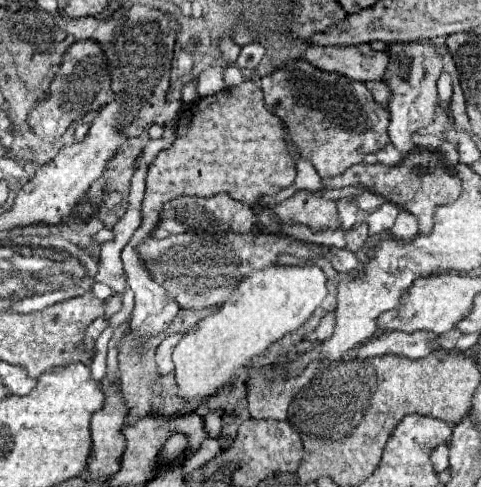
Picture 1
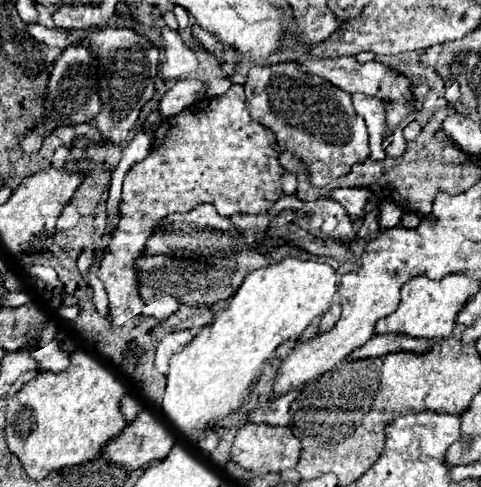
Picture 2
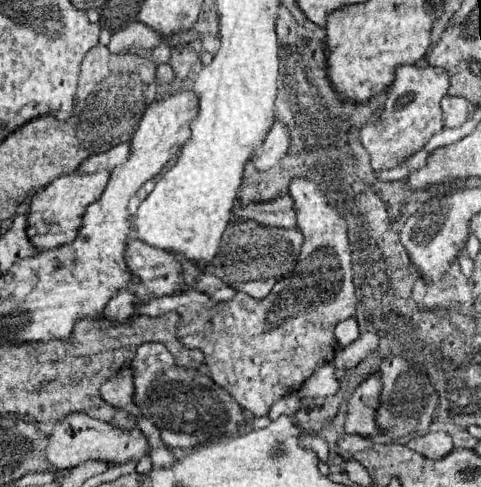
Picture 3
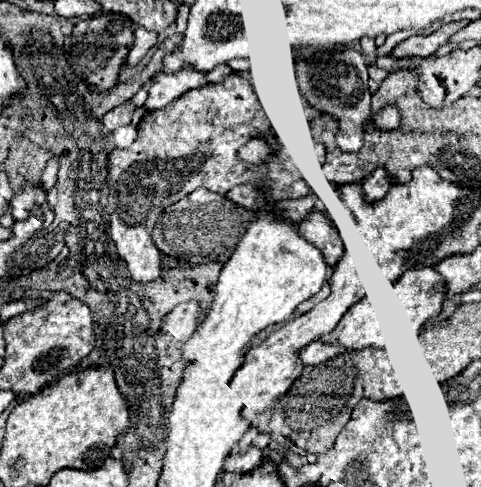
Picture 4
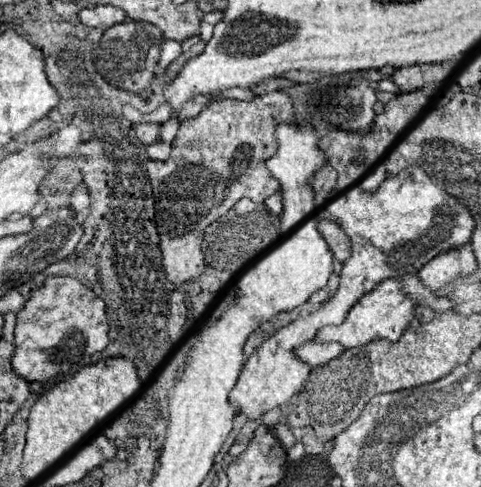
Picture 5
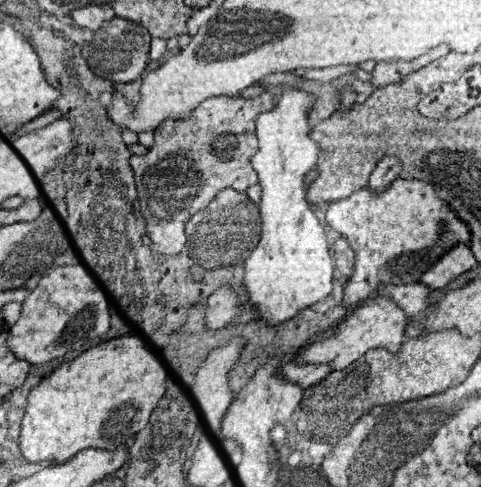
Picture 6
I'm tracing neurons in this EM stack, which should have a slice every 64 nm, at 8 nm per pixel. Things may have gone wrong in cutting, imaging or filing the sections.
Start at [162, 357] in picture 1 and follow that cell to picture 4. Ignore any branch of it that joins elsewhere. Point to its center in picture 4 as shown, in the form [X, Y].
[178, 326]

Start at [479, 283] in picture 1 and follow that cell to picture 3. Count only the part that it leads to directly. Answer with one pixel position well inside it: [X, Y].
[54, 215]

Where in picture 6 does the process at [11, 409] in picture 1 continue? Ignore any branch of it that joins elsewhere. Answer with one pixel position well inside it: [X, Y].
[98, 401]

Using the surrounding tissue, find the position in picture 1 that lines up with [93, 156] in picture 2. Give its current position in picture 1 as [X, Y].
[113, 140]

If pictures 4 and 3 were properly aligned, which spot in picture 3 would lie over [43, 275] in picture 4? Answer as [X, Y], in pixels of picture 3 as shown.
[422, 189]

